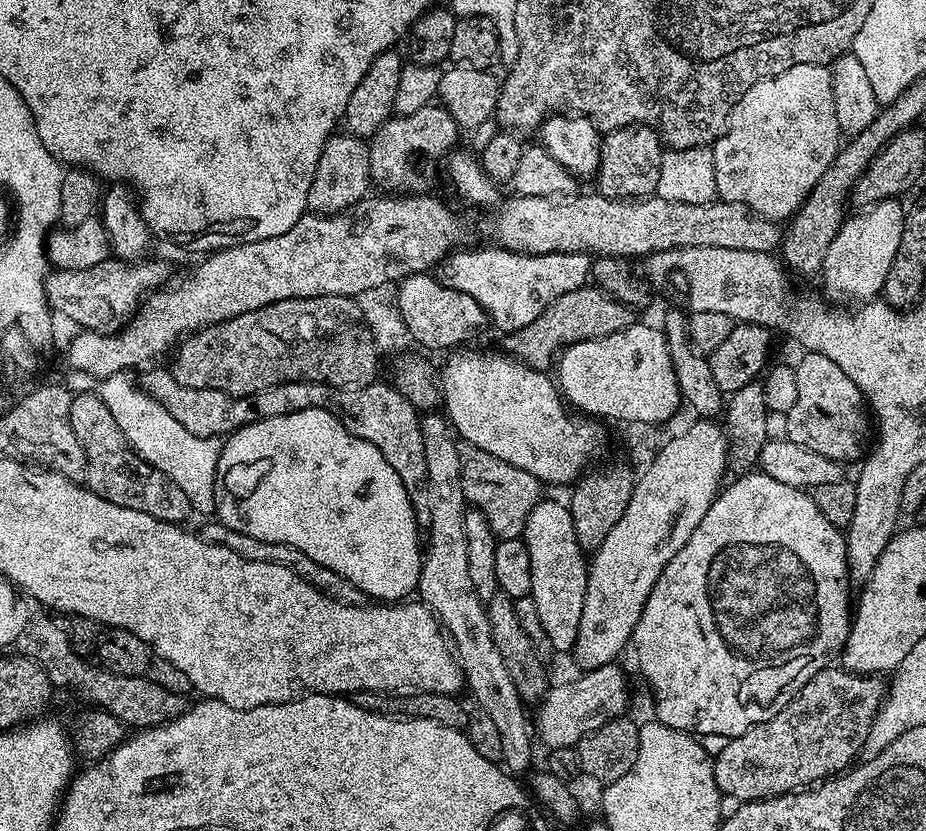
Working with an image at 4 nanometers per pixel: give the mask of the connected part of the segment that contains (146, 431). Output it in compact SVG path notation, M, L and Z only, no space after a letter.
M127 371L113 376L103 377L99 381L98 395L106 402L106 410L114 414L114 422L118 422L118 430L128 439L128 447L144 460L151 468L156 468L167 480L177 484L190 498L193 509L197 513L215 513L214 486L216 485L216 467L220 457L221 445L207 436L195 436L144 391L143 387L132 388L132 380Z

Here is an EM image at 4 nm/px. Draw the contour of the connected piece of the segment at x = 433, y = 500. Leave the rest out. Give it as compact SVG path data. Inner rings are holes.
M432 410L420 421L422 438L424 439L424 453L426 454L426 493L428 492L428 540L426 536L426 551L422 556L420 566L420 583L418 596L423 604L434 613L440 621L440 627L444 629L451 647L454 649L456 662L464 671L467 691L472 691L472 696L477 700L479 707L490 719L494 721L498 734L502 738L502 764L509 773L527 773L533 767L532 764L532 740L534 744L534 732L530 727L530 716L526 711L526 705L520 699L518 690L514 690L514 682L510 679L510 673L494 647L494 638L490 638L490 622L485 601L474 594L474 586L470 586L470 569L466 563L466 530L464 529L464 513L466 501L464 491L460 485L460 465L462 463L461 449L456 449L457 441L450 431L450 424L439 411Z

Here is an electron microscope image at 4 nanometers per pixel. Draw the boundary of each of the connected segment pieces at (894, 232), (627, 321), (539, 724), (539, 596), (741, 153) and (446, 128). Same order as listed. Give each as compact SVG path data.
M899 199L879 200L876 204L867 205L857 216L849 215L845 219L837 236L830 243L826 253L822 269L824 276L824 288L841 296L844 300L856 300L855 302L867 302L877 299L883 293L884 283L890 274L890 266L894 266L894 254L898 250L898 242L902 242L902 230L906 219L906 208L900 205Z
M599 286L570 290L570 294L562 294L562 298L546 306L546 310L542 310L542 314L538 314L538 318L534 318L530 326L522 326L522 330L507 333L503 337L503 351L521 364L536 368L540 372L548 372L560 353L570 344L583 340L602 340L606 336L627 333L627 328L632 324L632 316L633 309Z
M613 662L600 668L589 668L577 680L568 680L557 688L556 685L549 687L535 709L536 716L534 712L534 732L539 743L541 740L545 744L545 749L575 748L586 734L629 711L628 680L618 665Z
M541 499L526 518L522 539L530 552L530 595L534 610L538 610L538 622L557 653L571 653L576 647L578 625L582 623L589 565L585 549L576 541L571 507L556 500Z
M822 64L790 66L782 74L754 82L732 108L727 129L711 145L717 197L745 204L768 220L787 221L841 147L831 71Z
M436 102L414 110L414 114L393 115L370 137L371 183L388 194L427 193L436 180L436 163L457 147L456 132L456 119Z

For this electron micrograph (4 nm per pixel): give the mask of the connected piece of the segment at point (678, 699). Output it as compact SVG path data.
M759 470L747 471L737 475L735 479L729 488L727 485L712 501L710 510L706 510L706 518L698 522L686 546L678 550L674 558L670 558L658 582L654 582L650 598L646 598L646 606L638 618L638 626L633 630L630 641L631 647L636 647L640 672L644 675L645 682L652 687L652 696L656 699L655 719L674 730L695 734L700 738L740 736L754 724L769 720L772 715L782 711L798 695L802 686L810 682L810 678L814 678L814 674L833 663L832 655L835 657L838 646L847 642L848 630L854 617L853 609L844 605L848 600L848 584L850 585L848 551L844 545L845 533L820 513L807 491L786 486Z

